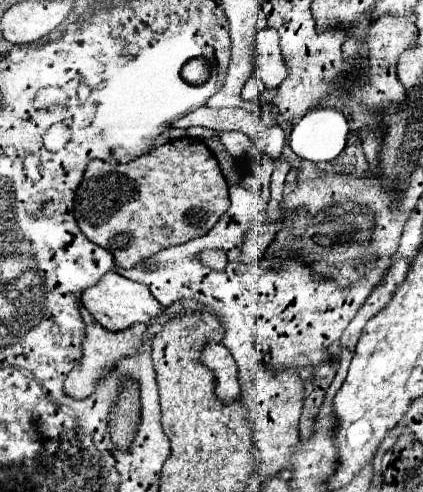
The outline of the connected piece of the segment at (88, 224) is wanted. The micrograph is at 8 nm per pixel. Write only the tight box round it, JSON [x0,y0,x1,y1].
[74,138,228,268]

